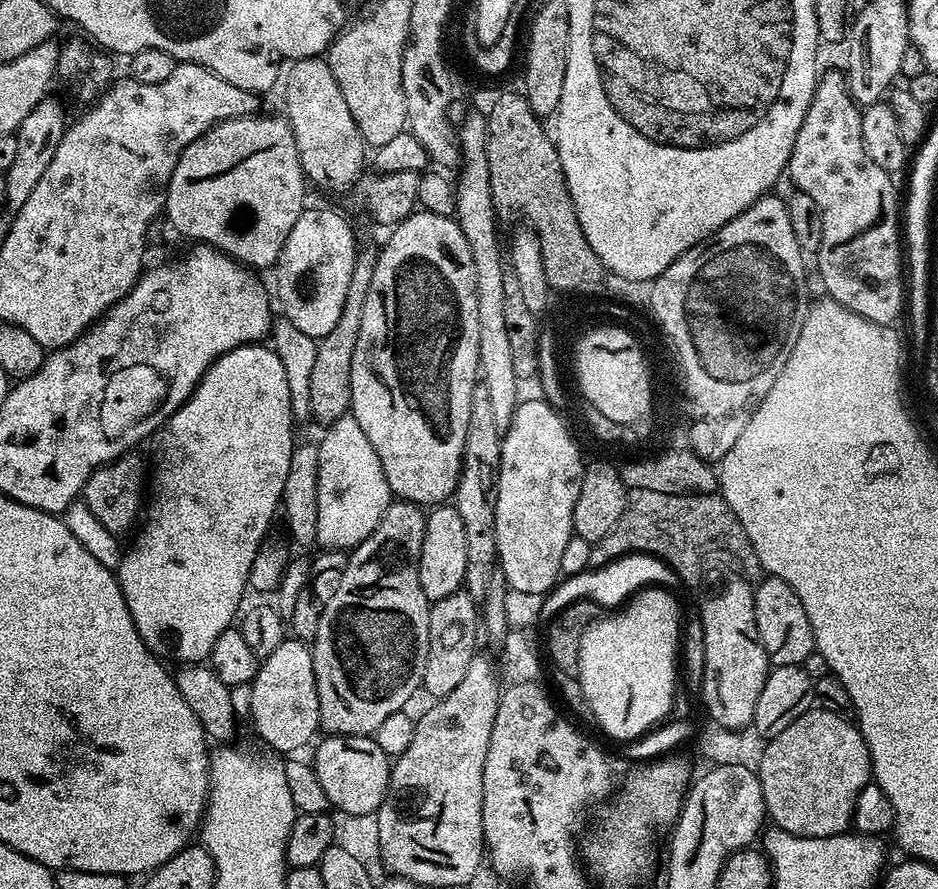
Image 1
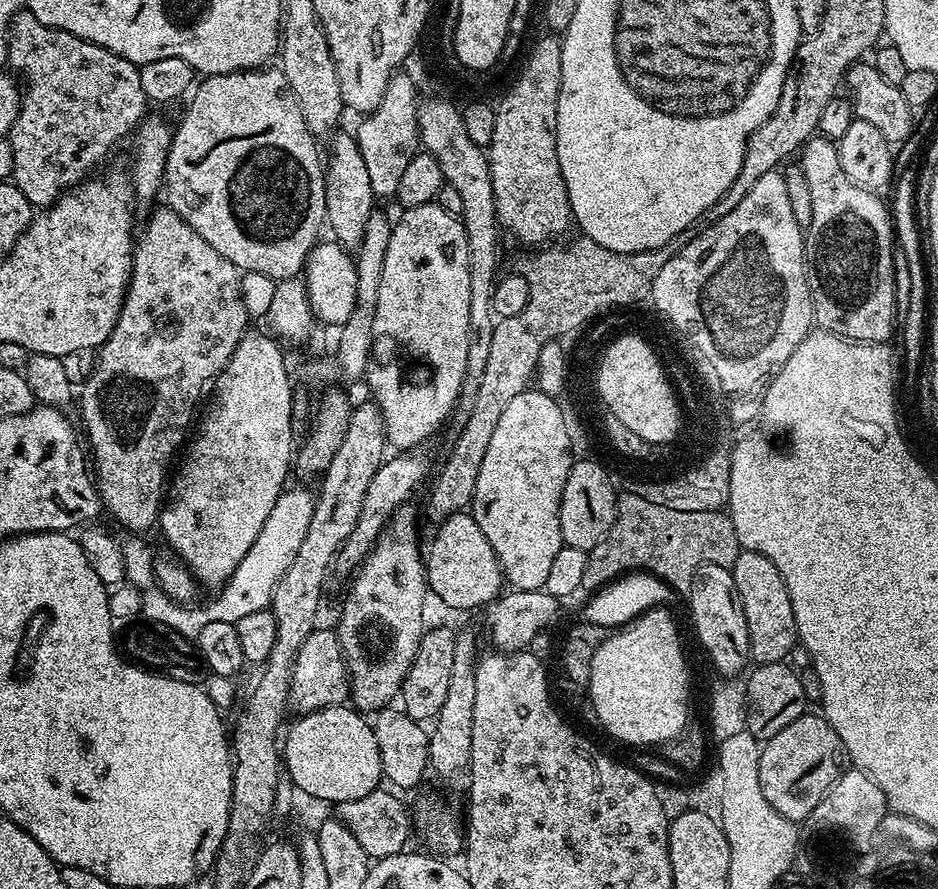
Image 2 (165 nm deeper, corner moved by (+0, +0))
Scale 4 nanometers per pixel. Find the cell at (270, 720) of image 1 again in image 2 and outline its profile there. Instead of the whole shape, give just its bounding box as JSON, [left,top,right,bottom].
[288,626,349,714]

